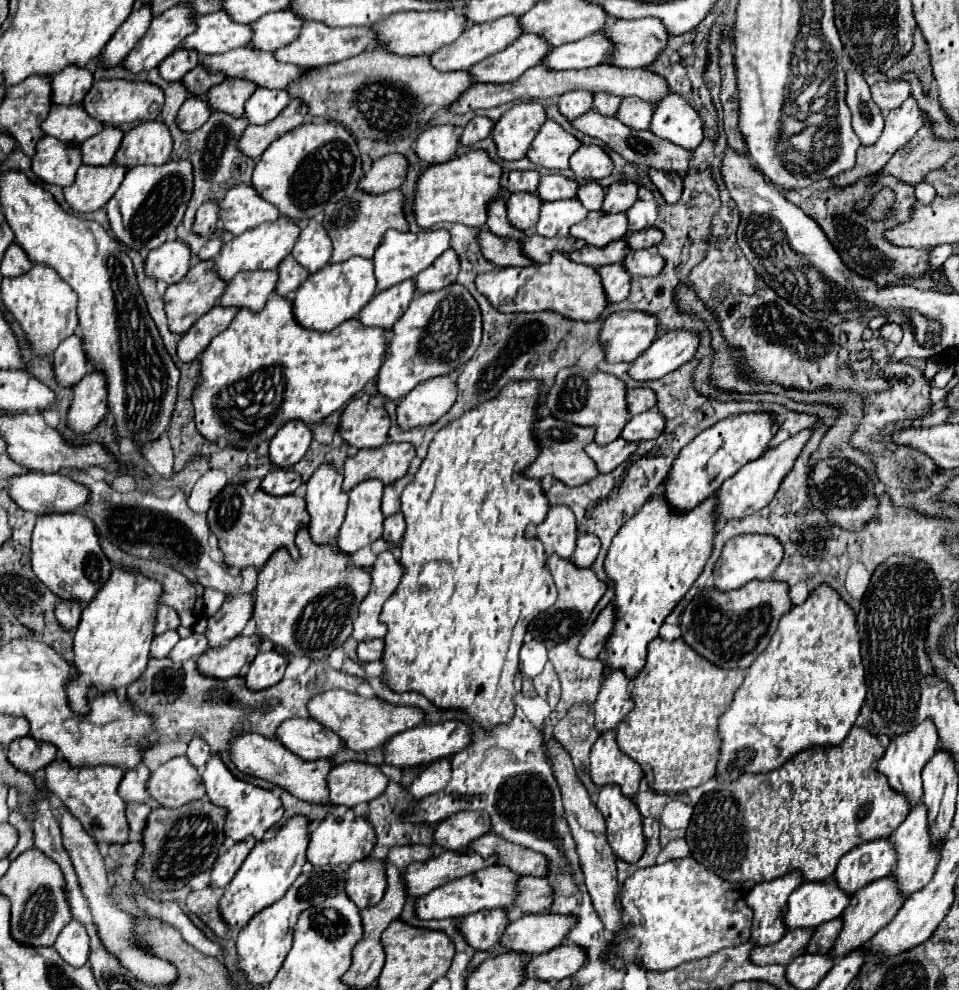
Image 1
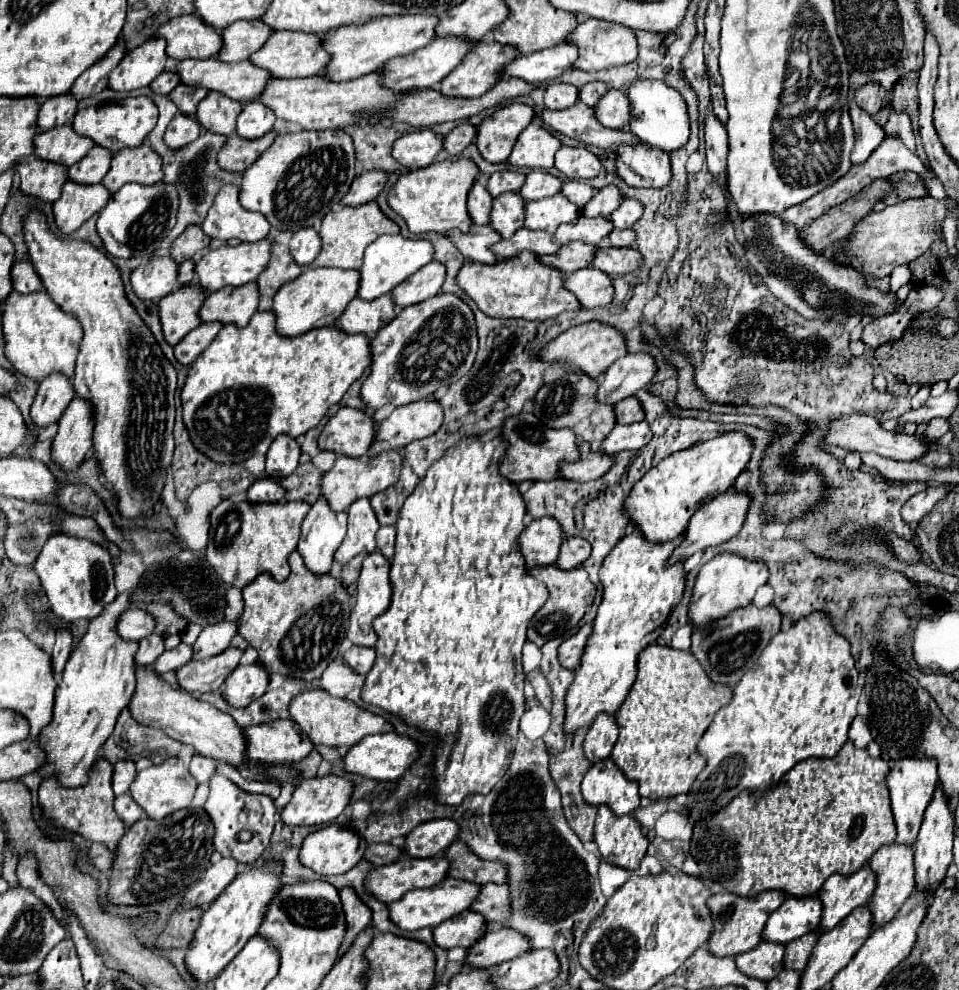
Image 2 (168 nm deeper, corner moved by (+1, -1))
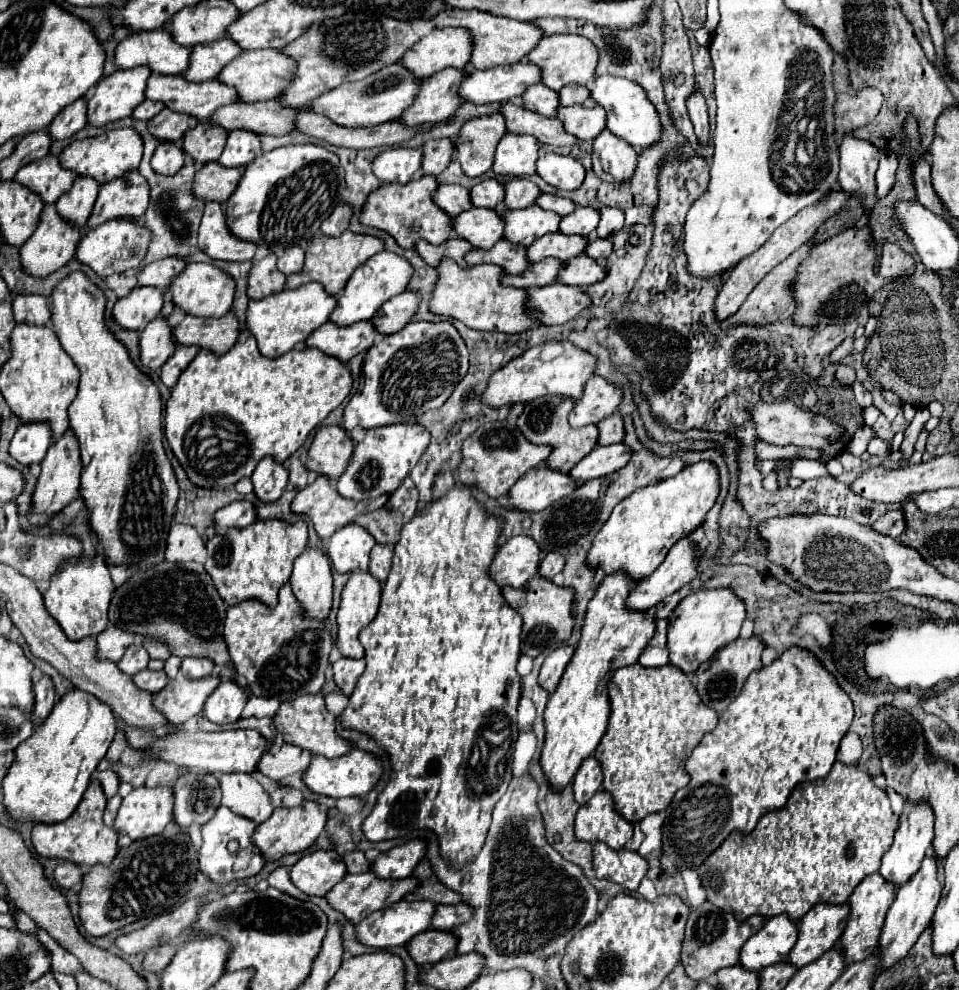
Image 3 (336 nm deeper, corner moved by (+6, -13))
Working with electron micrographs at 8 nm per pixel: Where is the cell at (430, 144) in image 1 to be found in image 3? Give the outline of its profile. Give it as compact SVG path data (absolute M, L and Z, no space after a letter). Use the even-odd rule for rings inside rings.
M388 148L372 162L372 172L382 182L408 182L420 170L422 150L420 148Z

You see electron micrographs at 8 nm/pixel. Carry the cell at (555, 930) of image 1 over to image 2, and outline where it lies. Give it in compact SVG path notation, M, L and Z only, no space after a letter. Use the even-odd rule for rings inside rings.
M499 928L487 932L475 946L471 946L465 960L473 968L491 968L499 962L513 960L525 952L531 952L531 938L513 928Z

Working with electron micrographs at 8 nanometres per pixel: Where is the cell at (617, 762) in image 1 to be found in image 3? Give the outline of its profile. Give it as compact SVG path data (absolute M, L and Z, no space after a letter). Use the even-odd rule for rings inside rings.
M600 790L576 814L576 838L582 842L604 842L612 850L624 848L632 838L632 824L616 810L610 794Z

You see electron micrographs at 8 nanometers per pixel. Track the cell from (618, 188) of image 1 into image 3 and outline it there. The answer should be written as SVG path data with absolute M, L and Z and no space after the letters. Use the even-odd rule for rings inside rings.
M576 206L576 210L562 218L560 232L562 234L578 234L578 236L590 236L598 226L598 210L588 206Z

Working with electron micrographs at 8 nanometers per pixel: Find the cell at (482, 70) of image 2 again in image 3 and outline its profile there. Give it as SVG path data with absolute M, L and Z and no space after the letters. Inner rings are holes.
M440 70L426 78L414 102L402 112L398 122L404 126L420 126L448 120L462 104L454 98L454 86L458 86L458 78L462 78L462 74L464 70Z

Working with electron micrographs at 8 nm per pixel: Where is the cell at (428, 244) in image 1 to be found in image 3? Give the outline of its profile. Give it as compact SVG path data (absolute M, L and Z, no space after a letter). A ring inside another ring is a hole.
M378 252L376 256L372 256L370 260L366 260L362 266L358 266L354 270L354 274L348 278L342 296L338 296L338 304L334 308L334 312L330 314L330 322L338 324L338 326L348 326L354 322L362 322L362 320L370 320L372 314L392 296L400 294L406 290L408 282L410 282L410 274L412 274L412 266L398 254L392 252Z

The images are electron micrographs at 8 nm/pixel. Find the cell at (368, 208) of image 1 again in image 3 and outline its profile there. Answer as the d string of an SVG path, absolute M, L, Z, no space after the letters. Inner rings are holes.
M346 230L342 236L338 238L322 238L318 236L316 240L310 242L310 246L306 248L306 258L304 258L304 266L298 274L290 274L286 278L286 288L298 288L302 284L308 284L308 282L318 282L324 286L324 290L330 294L330 296L338 296L344 286L346 286L346 280L350 278L350 274L360 266L364 264L368 258L372 258L374 254L382 252L384 250L384 242L380 238L374 238L374 236L364 236L364 234L352 234L350 230Z

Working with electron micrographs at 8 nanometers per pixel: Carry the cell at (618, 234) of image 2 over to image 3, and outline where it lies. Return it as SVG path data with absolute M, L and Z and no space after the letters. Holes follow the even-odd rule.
M590 238L584 250L586 256L594 258L594 260L604 260L606 254L610 254L610 240L602 240L602 238Z

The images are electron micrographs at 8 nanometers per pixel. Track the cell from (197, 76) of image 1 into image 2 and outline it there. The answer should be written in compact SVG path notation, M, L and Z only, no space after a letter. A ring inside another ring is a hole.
M179 84L175 90L171 90L169 98L177 104L179 112L183 112L183 114L191 114L191 116L193 116L195 110L197 110L197 104L207 96L207 92L209 92L209 90Z

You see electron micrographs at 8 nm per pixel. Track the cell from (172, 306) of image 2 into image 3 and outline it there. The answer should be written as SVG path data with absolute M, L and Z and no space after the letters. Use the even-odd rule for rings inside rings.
M156 318L140 332L140 362L150 370L160 370L160 366L170 358L176 350L174 342L170 342L170 326Z

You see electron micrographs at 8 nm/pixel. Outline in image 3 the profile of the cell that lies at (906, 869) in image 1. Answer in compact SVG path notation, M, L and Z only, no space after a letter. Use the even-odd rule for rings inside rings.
M870 874L870 878L864 878L854 894L850 896L848 900L848 906L850 906L850 914L848 914L848 922L846 922L846 928L842 932L842 936L838 938L838 946L844 954L844 960L846 964L854 964L854 962L862 962L866 960L878 946L878 934L882 930L882 922L884 922L884 916L886 916L886 910L890 908L890 902L894 902L894 886L886 886L886 882L882 882L882 876L880 874Z

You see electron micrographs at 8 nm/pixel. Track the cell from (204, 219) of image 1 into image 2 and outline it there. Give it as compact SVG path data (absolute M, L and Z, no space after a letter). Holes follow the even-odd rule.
M187 226L187 230L173 242L171 246L171 256L181 262L185 258L195 258L197 252L205 250L209 246L211 238L203 234L201 226Z

